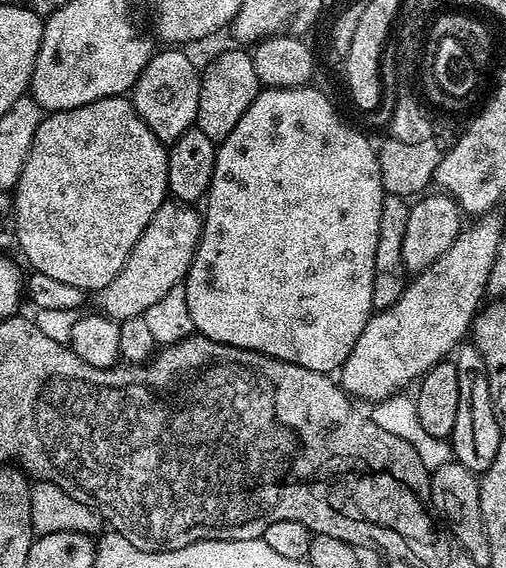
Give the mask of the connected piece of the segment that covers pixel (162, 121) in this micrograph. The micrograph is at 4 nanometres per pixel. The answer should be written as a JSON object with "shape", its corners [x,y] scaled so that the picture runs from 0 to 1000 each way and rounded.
{"shape":[[[318,86],[302,95],[298,107],[283,121],[259,162],[263,188],[283,206],[291,227],[306,234],[316,252],[344,252],[389,213],[393,192],[393,150],[397,136],[387,118],[358,86]]]}

